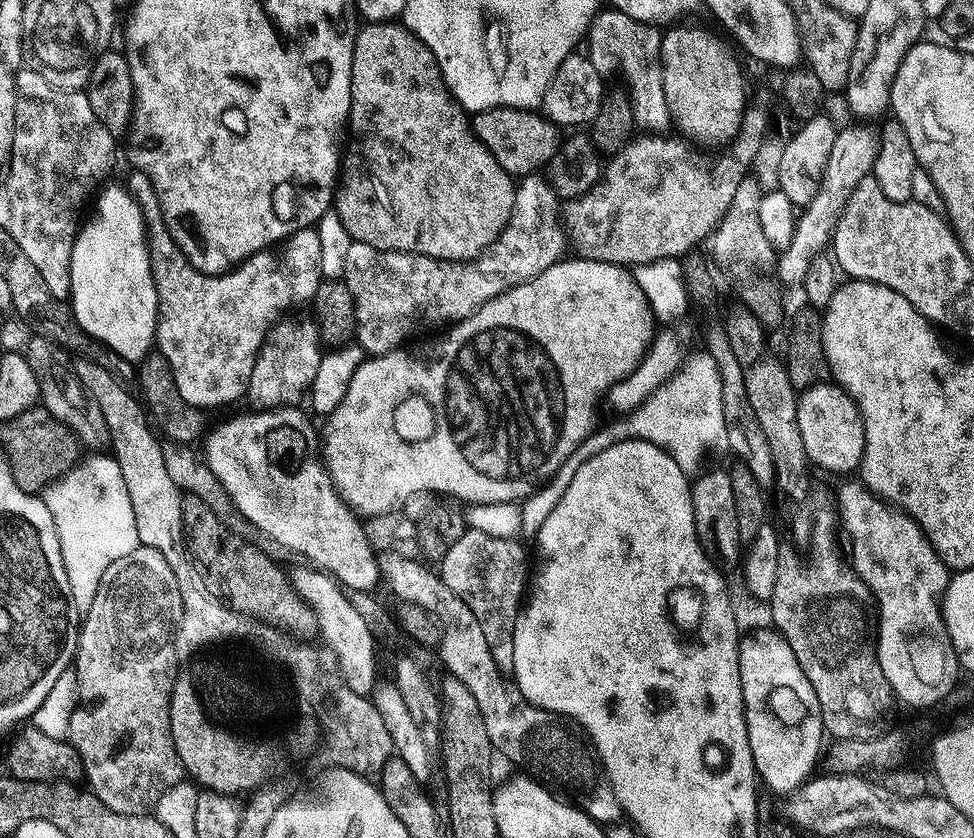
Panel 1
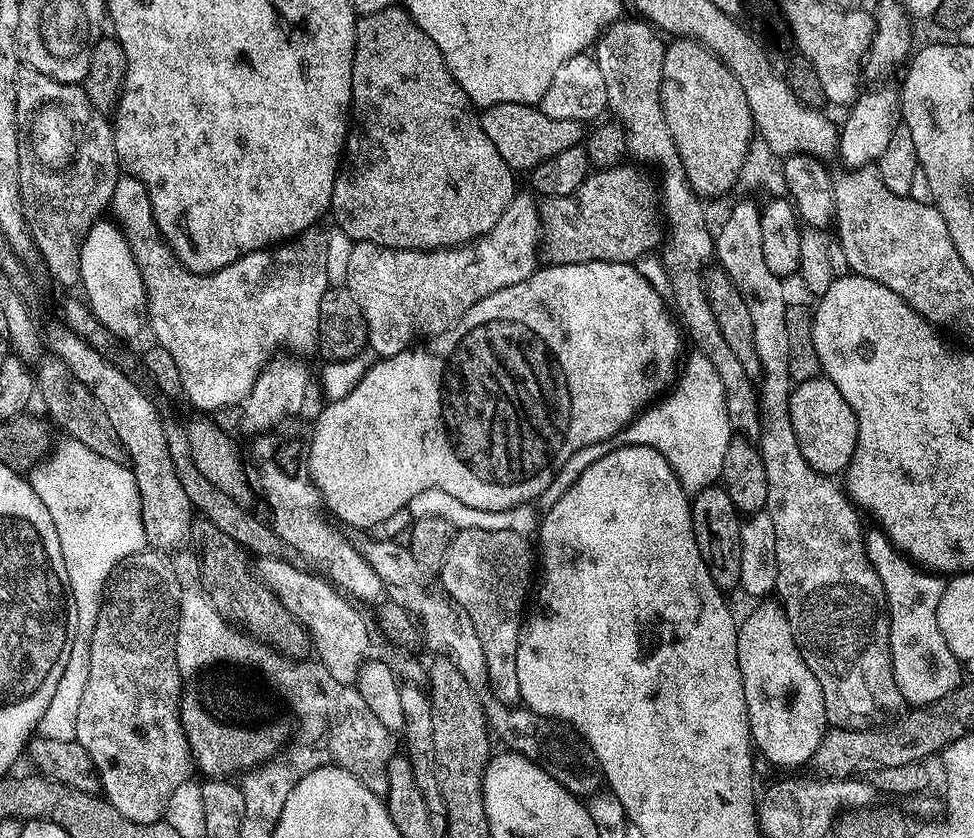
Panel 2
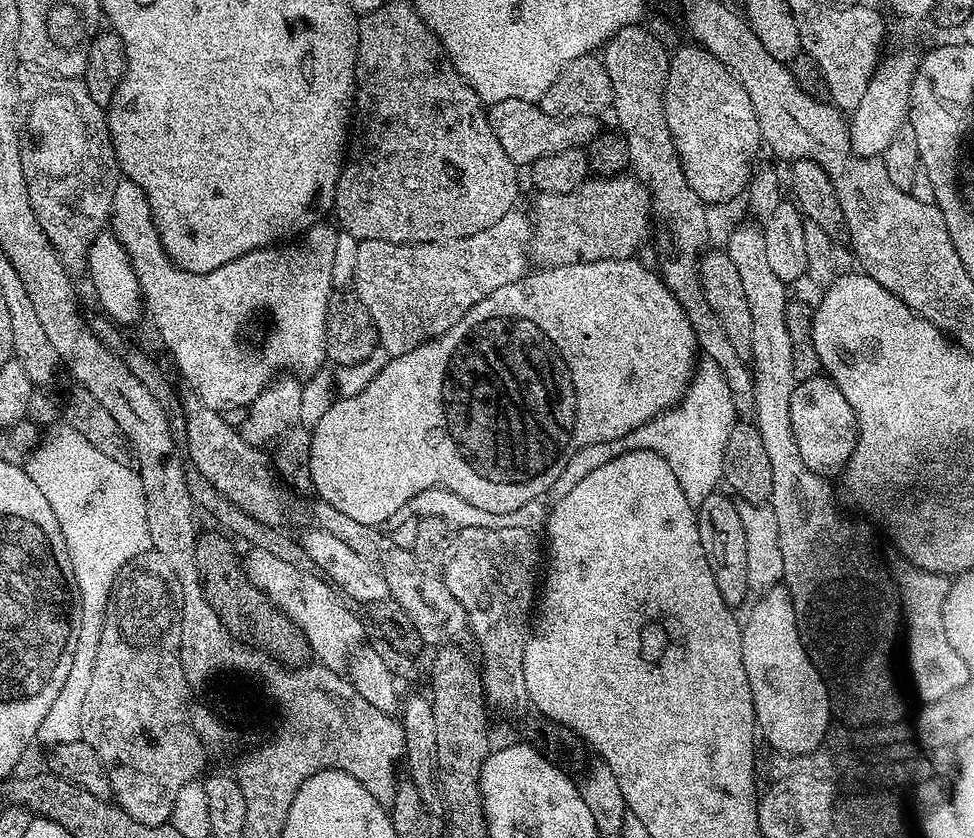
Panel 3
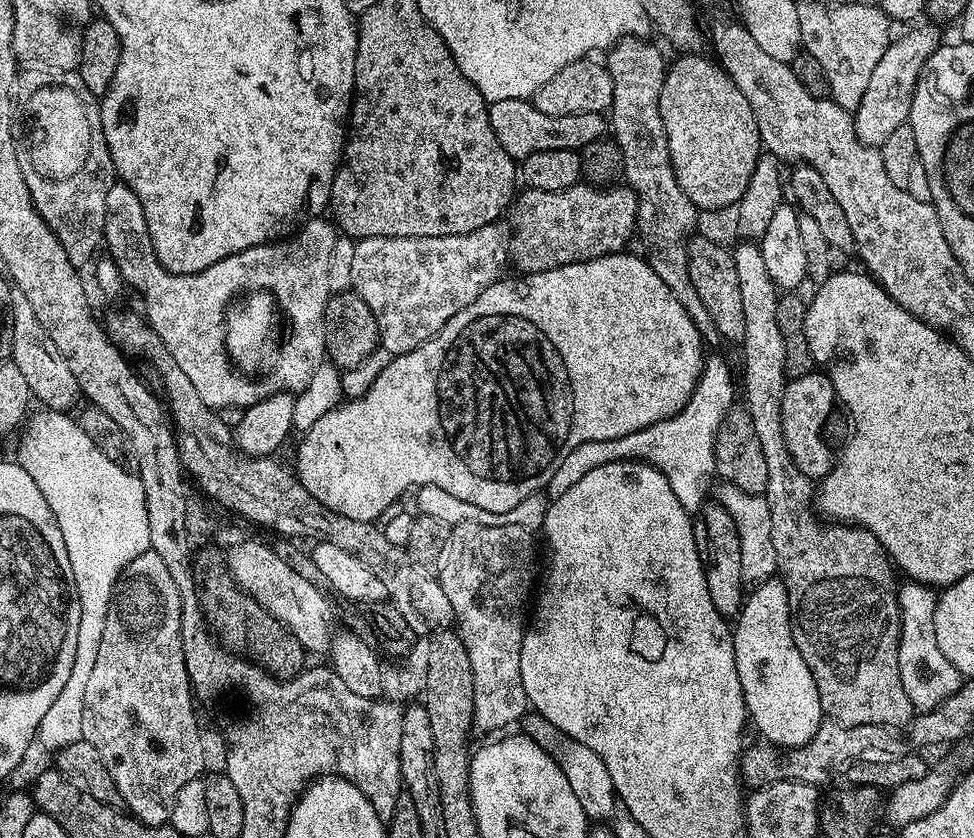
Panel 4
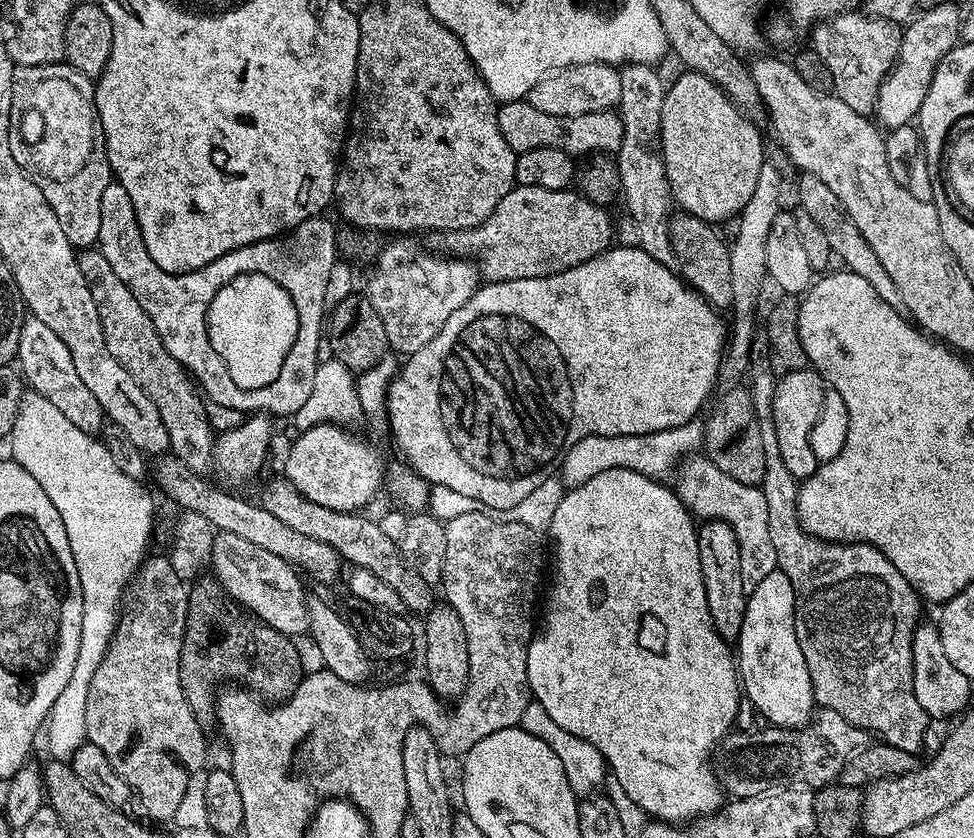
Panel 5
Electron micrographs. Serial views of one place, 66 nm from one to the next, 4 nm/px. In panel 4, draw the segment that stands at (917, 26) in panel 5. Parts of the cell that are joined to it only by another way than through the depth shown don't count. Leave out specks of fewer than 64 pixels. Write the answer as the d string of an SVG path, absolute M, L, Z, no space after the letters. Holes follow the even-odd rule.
M927 22L921 28L912 28L909 32L904 32L895 37L892 43L888 45L886 54L882 54L882 62L874 66L874 74L870 74L870 86L866 94L862 94L862 102L854 110L854 119L856 122L856 133L863 144L878 146L890 138L890 133L898 130L898 126L907 124L908 115L912 109L912 95L916 92L916 83L920 77L920 72L924 69L924 64L934 54L934 50L939 48L942 43L942 37L935 23Z

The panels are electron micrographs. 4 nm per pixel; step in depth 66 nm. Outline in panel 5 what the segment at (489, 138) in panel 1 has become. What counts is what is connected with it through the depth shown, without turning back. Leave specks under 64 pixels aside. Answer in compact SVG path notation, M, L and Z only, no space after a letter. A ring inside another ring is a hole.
M525 98L503 101L496 109L496 117L498 118L498 130L502 130L502 138L506 138L508 145L518 154L535 148L561 148L573 158L583 158L593 154L616 154L619 153L622 146L624 131L620 113L616 110L578 114L577 116L555 116L554 114L542 114L542 110L538 110L538 106L534 106Z

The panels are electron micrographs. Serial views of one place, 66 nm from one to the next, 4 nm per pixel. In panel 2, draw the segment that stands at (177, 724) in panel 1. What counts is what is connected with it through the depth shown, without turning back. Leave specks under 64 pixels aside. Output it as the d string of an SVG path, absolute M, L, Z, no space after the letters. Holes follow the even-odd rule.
M191 690L185 691L180 697L180 726L186 736L188 749L192 752L195 767L199 771L201 768L205 772L203 775L208 778L236 778L267 764L265 756L269 756L284 741L291 728L290 724L283 722L277 727L254 734L235 731L234 726L224 725L216 720Z

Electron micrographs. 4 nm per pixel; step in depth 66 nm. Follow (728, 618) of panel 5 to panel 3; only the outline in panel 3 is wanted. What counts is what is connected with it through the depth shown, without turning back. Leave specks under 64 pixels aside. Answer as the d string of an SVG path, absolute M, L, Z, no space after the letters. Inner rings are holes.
M712 492L701 504L695 505L698 542L702 542L704 557L718 586L718 594L728 605L737 606L750 592L746 578L746 534L737 503L723 496L722 492Z

